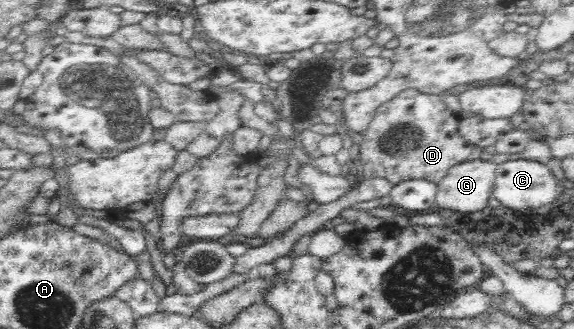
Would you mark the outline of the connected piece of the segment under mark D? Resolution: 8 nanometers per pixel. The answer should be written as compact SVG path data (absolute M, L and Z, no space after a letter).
M408 89L398 93L384 105L380 105L367 128L361 133L362 142L359 148L358 167L365 178L384 178L393 186L410 181L425 179L438 184L449 169L465 161L480 159L482 147L474 146L458 133L461 118L452 114L445 105L443 96L424 94L416 89Z

